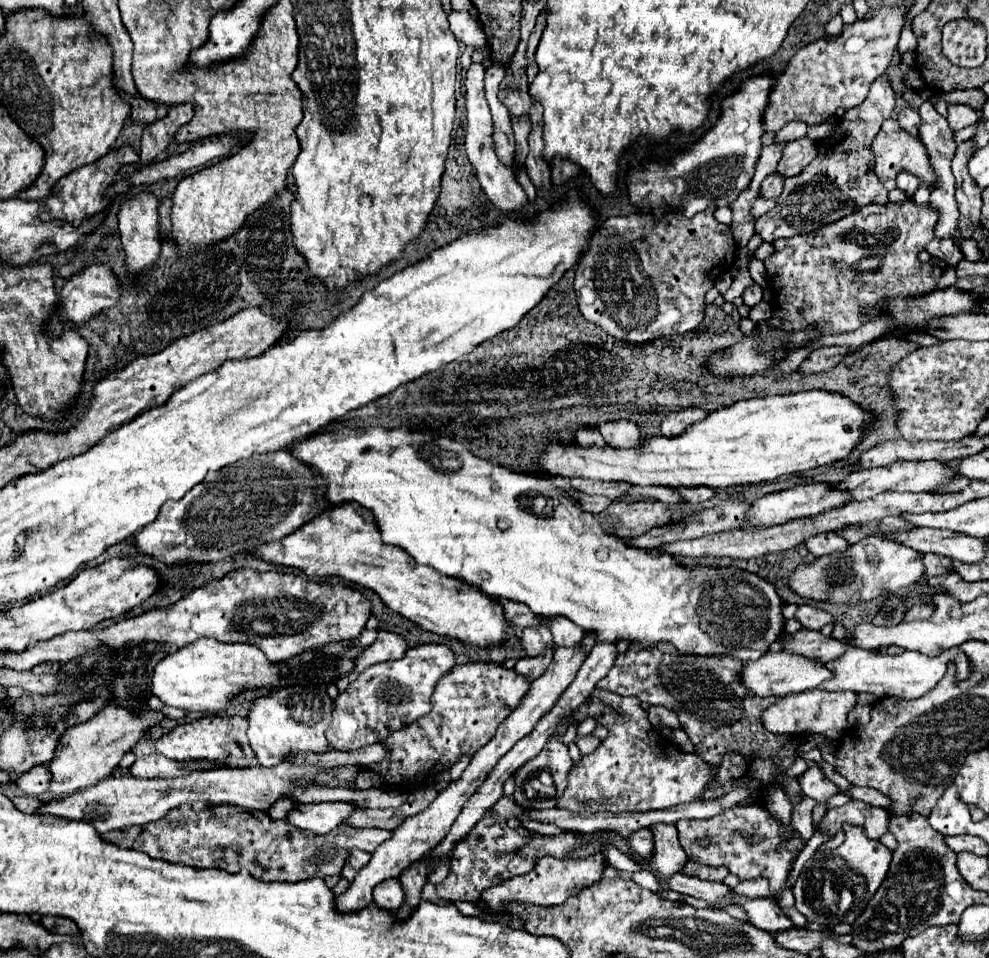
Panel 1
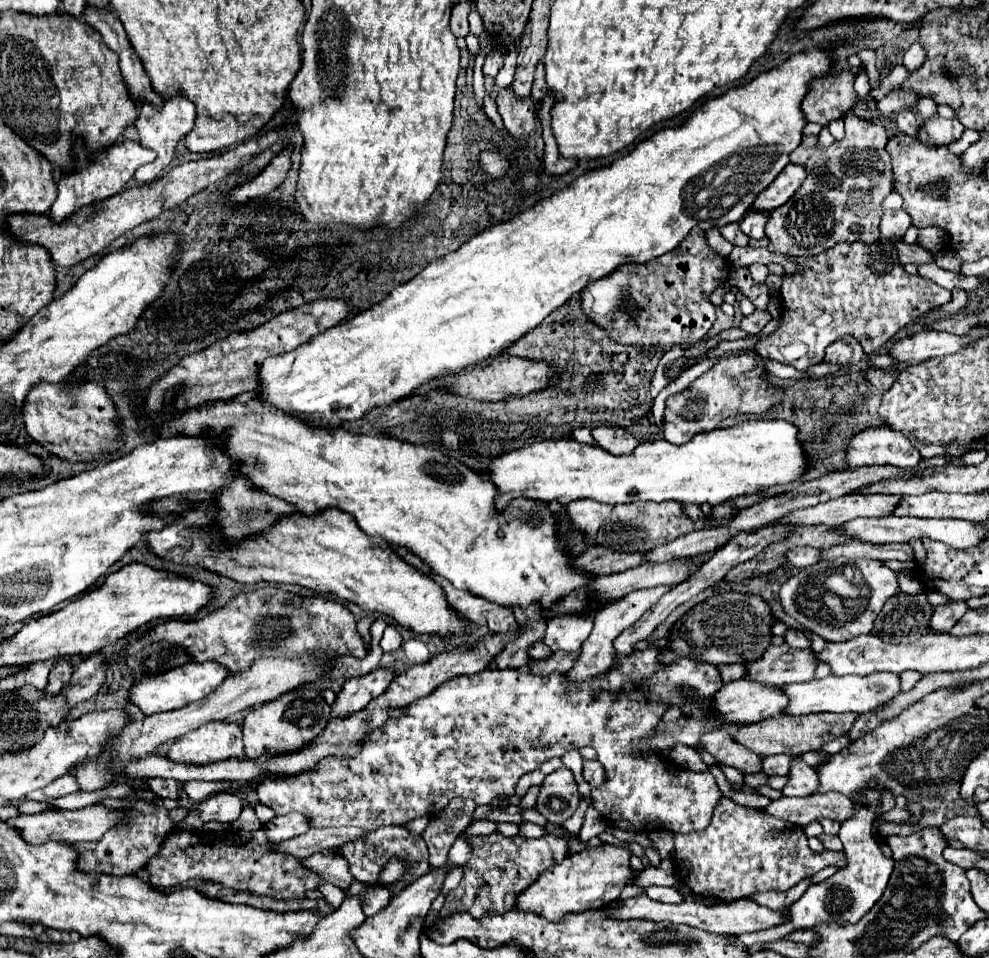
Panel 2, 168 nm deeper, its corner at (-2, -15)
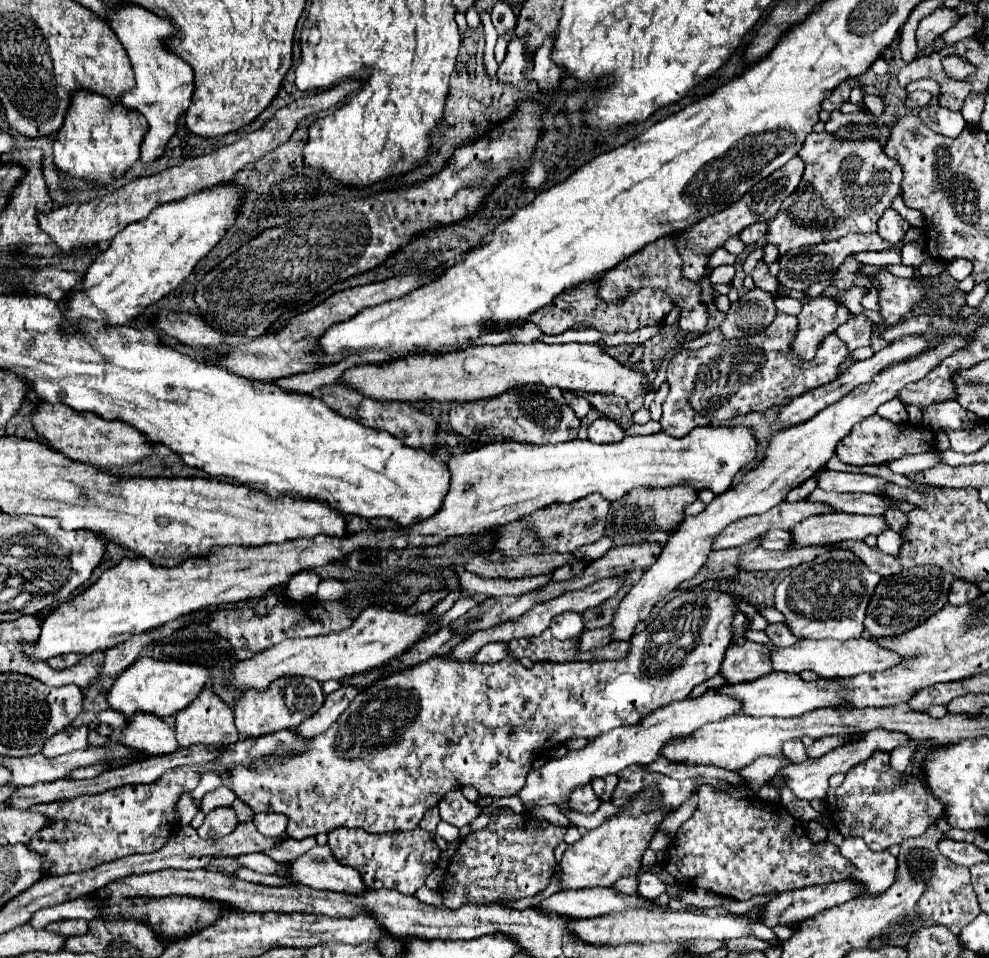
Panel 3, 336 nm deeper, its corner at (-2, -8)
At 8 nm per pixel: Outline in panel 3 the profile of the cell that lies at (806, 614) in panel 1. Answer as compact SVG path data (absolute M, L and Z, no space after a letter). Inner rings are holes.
M769 624L765 628L765 634L771 638L771 644L777 644L777 646L789 646L789 644L795 644L797 640L797 636L789 632L787 624Z

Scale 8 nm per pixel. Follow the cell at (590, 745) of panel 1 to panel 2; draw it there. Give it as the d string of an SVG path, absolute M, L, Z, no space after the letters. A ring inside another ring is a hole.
M585 761L583 777L585 777L585 781L587 781L591 787L599 787L599 785L603 785L603 783L607 781L605 769L601 767L599 761Z

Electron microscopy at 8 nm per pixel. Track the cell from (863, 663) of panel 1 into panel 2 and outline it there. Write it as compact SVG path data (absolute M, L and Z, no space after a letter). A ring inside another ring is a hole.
M881 673L881 675L827 675L825 679L811 679L807 683L795 683L795 685L783 685L781 687L785 695L789 697L789 705L785 707L785 715L809 715L809 713L869 713L877 711L883 703L893 699L899 691L899 677Z

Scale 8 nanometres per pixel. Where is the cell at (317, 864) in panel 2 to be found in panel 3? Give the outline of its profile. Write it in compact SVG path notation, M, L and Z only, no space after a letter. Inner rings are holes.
M285 838L279 846L267 850L265 854L269 854L273 860L277 862L293 862L297 860L297 856L303 856L305 852L309 852L309 848L315 846L315 838L305 838L305 840L291 840L291 838Z

